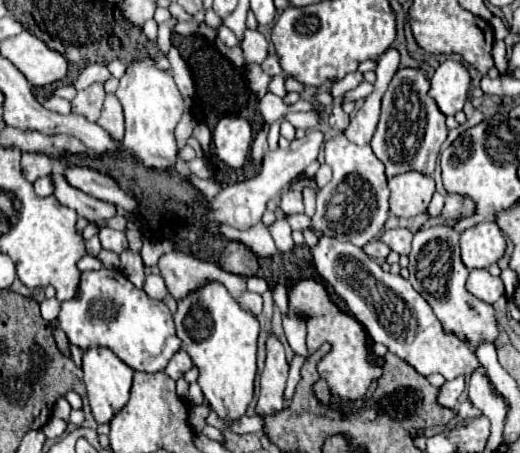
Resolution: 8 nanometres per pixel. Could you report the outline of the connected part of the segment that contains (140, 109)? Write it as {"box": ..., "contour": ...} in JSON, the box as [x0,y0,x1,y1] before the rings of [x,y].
{"box":[116,56,184,170],"contour":[[[146,56],[126,64],[126,74],[120,78],[116,96],[126,116],[124,148],[128,148],[144,166],[156,170],[172,170],[178,154],[174,128],[184,112],[184,100],[174,84],[174,78],[166,70],[156,68],[154,58]]]}

